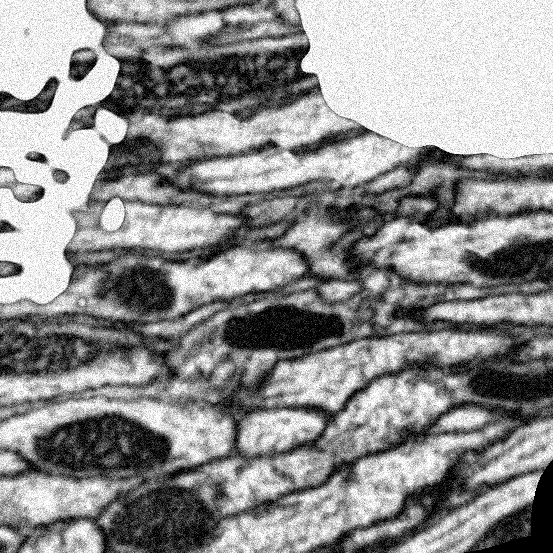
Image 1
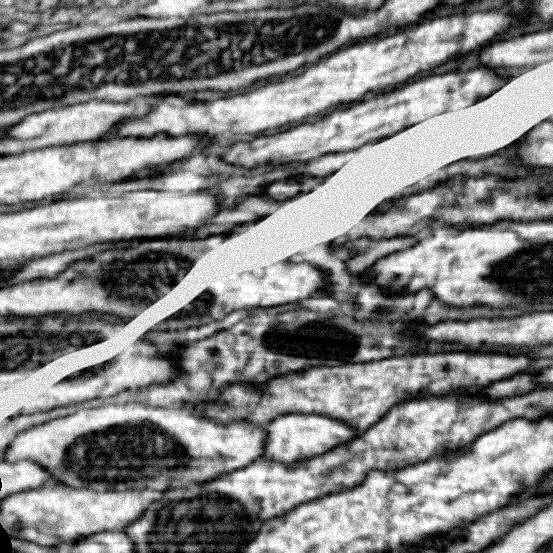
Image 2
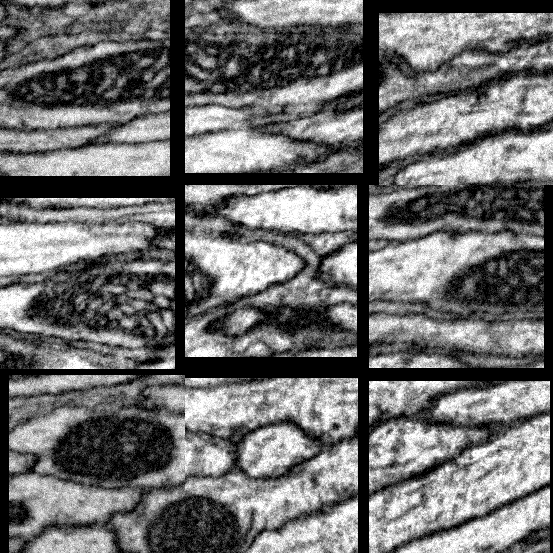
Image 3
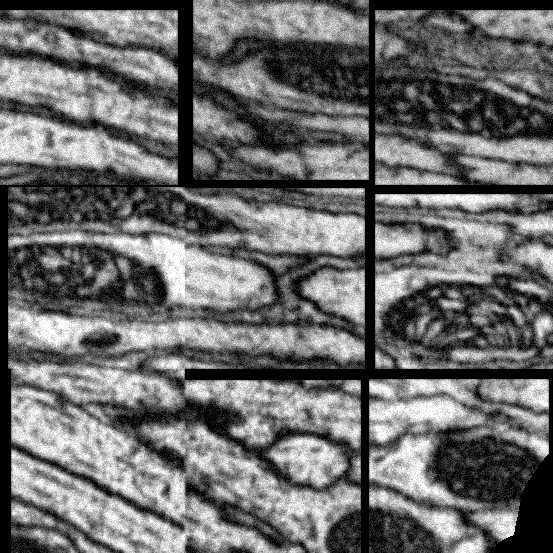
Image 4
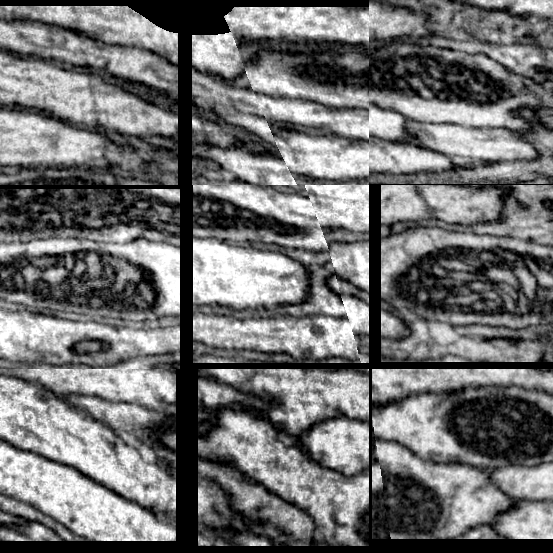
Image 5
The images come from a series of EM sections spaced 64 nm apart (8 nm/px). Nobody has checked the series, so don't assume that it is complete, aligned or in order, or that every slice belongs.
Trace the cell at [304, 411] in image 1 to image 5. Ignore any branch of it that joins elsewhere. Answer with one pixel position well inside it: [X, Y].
[343, 445]

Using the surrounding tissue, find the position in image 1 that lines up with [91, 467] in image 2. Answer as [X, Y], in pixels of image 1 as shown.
[52, 456]

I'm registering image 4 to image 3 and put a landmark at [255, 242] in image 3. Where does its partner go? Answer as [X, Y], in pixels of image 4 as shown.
[329, 265]

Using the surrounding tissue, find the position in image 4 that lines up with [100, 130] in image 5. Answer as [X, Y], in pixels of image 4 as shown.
[97, 130]

